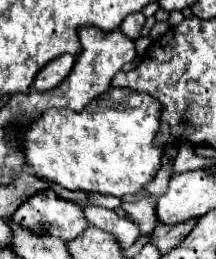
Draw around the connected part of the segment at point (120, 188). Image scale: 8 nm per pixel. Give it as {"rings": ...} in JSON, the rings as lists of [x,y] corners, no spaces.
{"rings":[[[110,88],[108,92],[94,98],[82,112],[74,112],[68,108],[46,110],[44,116],[28,124],[28,130],[22,130],[20,136],[20,146],[24,148],[28,166],[32,166],[38,176],[48,178],[68,190],[100,192],[116,198],[126,198],[140,192],[144,184],[150,182],[162,168],[164,146],[154,146],[154,138],[160,130],[162,106],[156,102],[156,98],[148,94],[138,94],[138,102],[134,104],[132,94],[132,90]]]}

